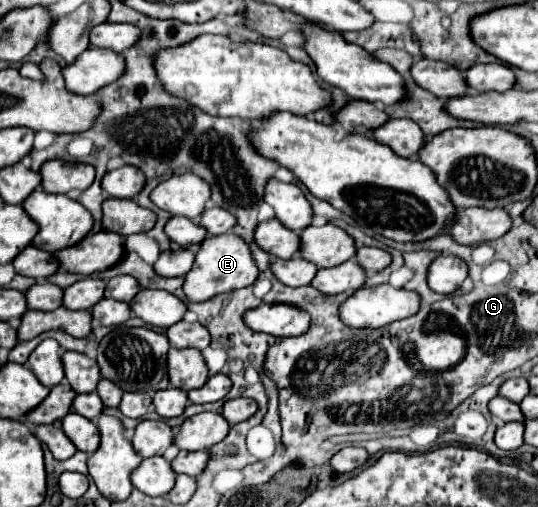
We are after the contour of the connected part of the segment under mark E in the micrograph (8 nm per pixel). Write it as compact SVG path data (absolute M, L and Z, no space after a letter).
M233 232L219 234L219 236L207 236L197 248L195 264L185 276L183 290L191 302L203 302L221 292L251 286L257 280L257 274L259 274L259 268L251 256L249 244L243 238L239 238Z

